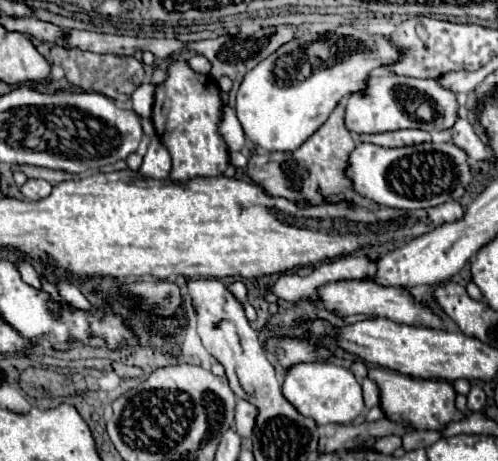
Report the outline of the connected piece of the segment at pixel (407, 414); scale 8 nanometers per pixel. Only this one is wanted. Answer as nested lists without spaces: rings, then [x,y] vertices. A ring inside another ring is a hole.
[[[369,368],[369,378],[379,386],[381,410],[393,422],[411,422],[417,430],[441,430],[445,424],[461,420],[465,416],[455,408],[457,394],[453,390],[453,384],[447,380],[413,378],[387,368]]]

